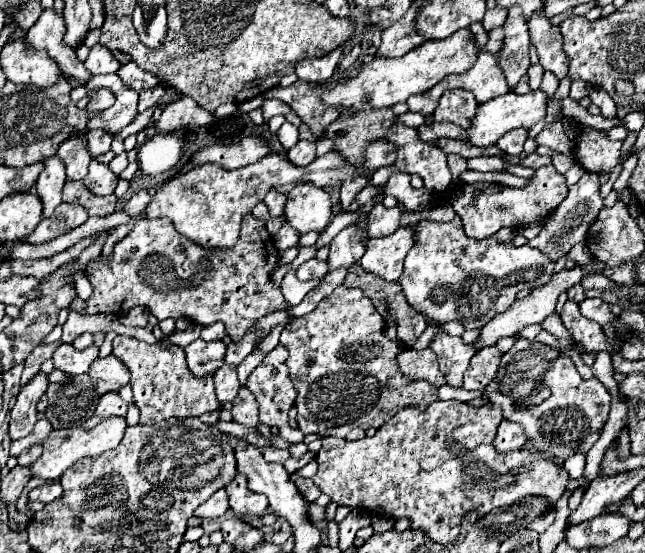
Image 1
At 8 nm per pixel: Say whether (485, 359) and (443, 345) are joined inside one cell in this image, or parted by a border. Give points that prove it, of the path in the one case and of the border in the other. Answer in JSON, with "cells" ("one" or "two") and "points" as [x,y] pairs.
{"cells":"two","points":[[463,386],[464,374],[466,373],[468,366],[470,365],[470,360],[475,356],[475,353],[477,351]]}

